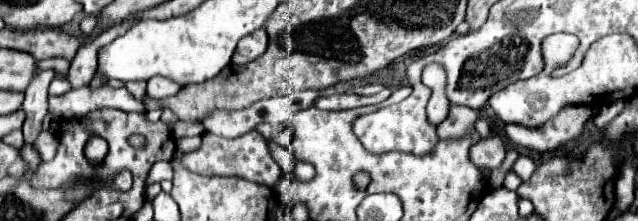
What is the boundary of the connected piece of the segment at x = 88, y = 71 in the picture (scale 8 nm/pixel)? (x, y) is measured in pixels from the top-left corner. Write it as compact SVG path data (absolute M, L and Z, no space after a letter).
M127 21L119 25L119 27L111 27L107 29L105 33L97 35L97 37L91 37L83 43L83 47L77 51L75 59L71 61L71 69L69 69L69 75L67 79L73 83L73 87L83 87L83 85L89 85L91 79L95 77L95 71L97 71L97 51L107 45L107 41L113 41L115 37L124 35L133 25L136 25L139 21Z

